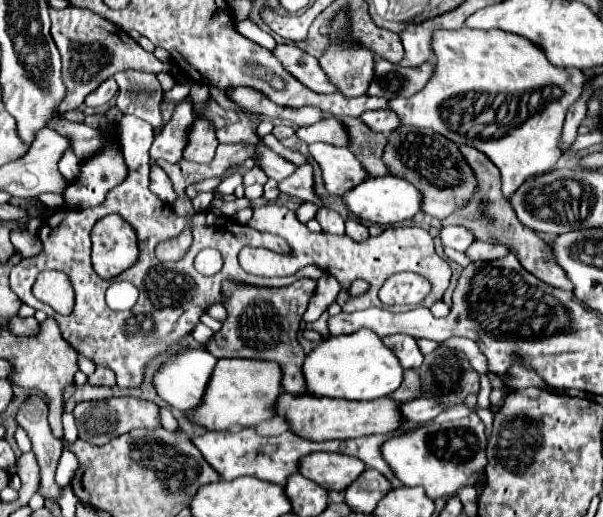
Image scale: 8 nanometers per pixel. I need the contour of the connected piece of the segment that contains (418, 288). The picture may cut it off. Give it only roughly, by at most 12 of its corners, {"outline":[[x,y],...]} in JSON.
{"outline":[[414,272],[390,276],[380,300],[420,304],[430,282]]}

